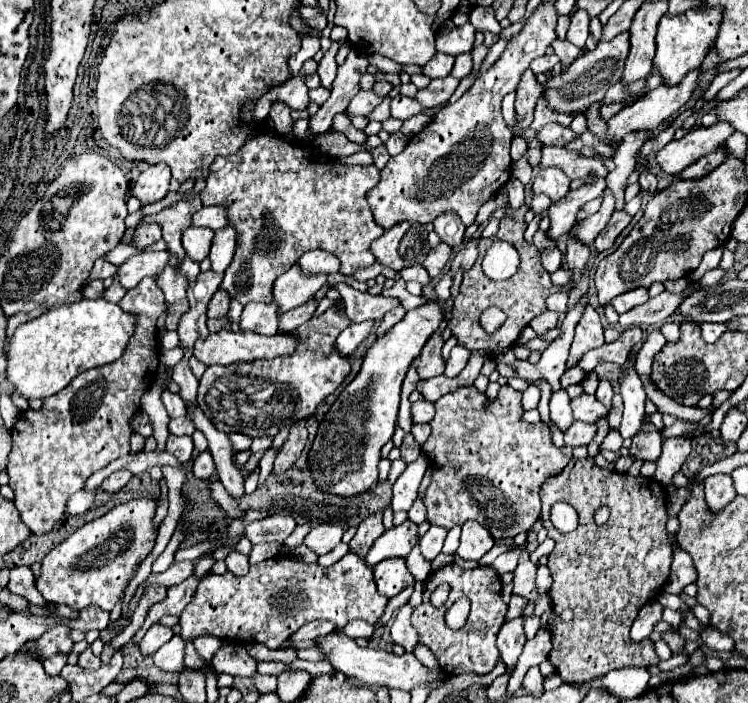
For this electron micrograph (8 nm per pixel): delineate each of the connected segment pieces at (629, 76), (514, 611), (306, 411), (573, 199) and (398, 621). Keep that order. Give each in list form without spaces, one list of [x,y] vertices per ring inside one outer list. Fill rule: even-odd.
[[[645,2],[633,16],[633,24],[629,28],[631,48],[621,78],[625,86],[643,80],[645,76],[651,74],[651,64],[655,56],[655,32],[661,16],[665,14],[665,8],[667,2],[657,2],[657,4]]]
[[[513,594],[513,596],[511,596],[511,602],[509,602],[507,618],[519,618],[519,616],[523,616],[523,610],[525,610],[527,602],[529,602],[527,598],[523,598],[523,596],[517,596],[517,594]]]
[[[331,306],[323,316],[311,318],[301,328],[297,328],[297,332],[293,332],[299,336],[299,346],[293,356],[285,356],[285,358],[277,358],[277,360],[255,360],[251,364],[241,362],[241,364],[233,364],[233,366],[207,366],[207,370],[201,376],[199,396],[197,396],[201,412],[213,422],[213,426],[219,432],[225,432],[225,434],[241,432],[241,434],[247,434],[253,438],[255,436],[273,436],[285,426],[291,426],[297,420],[309,418],[315,412],[317,404],[321,404],[343,382],[343,378],[351,370],[349,360],[339,356],[335,350],[335,338],[349,324],[351,322],[347,320],[347,316],[343,312],[337,312],[335,306]],[[239,386],[245,388],[245,394],[239,394]]]
[[[597,180],[597,184],[583,184],[579,190],[569,190],[569,196],[565,196],[565,200],[559,200],[559,202],[551,204],[549,210],[547,210],[547,216],[551,220],[549,236],[553,240],[557,240],[559,236],[569,234],[573,224],[577,222],[575,220],[577,210],[585,202],[601,196],[603,190],[605,190],[605,180]]]
[[[403,606],[399,610],[393,626],[391,626],[391,638],[393,638],[393,642],[401,644],[409,652],[413,652],[413,646],[419,642],[415,628],[411,628],[411,620],[409,620],[411,612],[413,612],[411,606]]]

